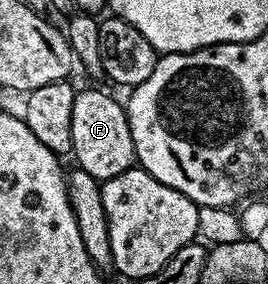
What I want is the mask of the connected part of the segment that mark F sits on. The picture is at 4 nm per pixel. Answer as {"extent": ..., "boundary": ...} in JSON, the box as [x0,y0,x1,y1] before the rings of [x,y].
{"extent":[70,89,136,182],"boundary":[[[80,89],[74,99],[74,115],[70,119],[72,132],[71,156],[82,171],[94,175],[98,182],[114,179],[122,171],[133,168],[136,161],[134,139],[130,135],[130,123],[125,106],[120,105],[108,93],[100,89]]]}

